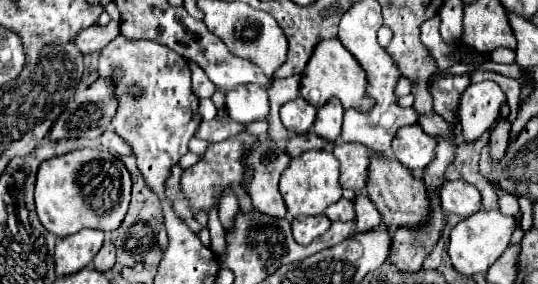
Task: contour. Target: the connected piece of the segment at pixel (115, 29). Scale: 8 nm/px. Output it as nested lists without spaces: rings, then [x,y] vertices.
[[[110,22],[108,26],[90,26],[88,30],[82,30],[76,38],[76,44],[80,48],[82,54],[92,54],[92,52],[100,52],[110,40],[114,40],[120,34],[120,24],[118,22]]]

